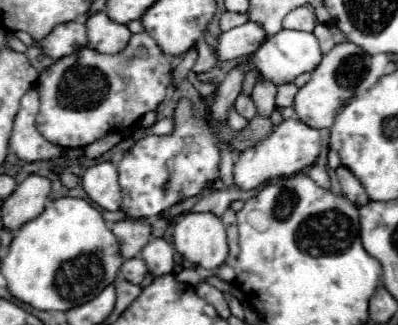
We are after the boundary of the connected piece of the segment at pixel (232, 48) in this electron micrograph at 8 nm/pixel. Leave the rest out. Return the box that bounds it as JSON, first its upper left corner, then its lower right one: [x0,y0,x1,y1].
[215,22,265,62]

